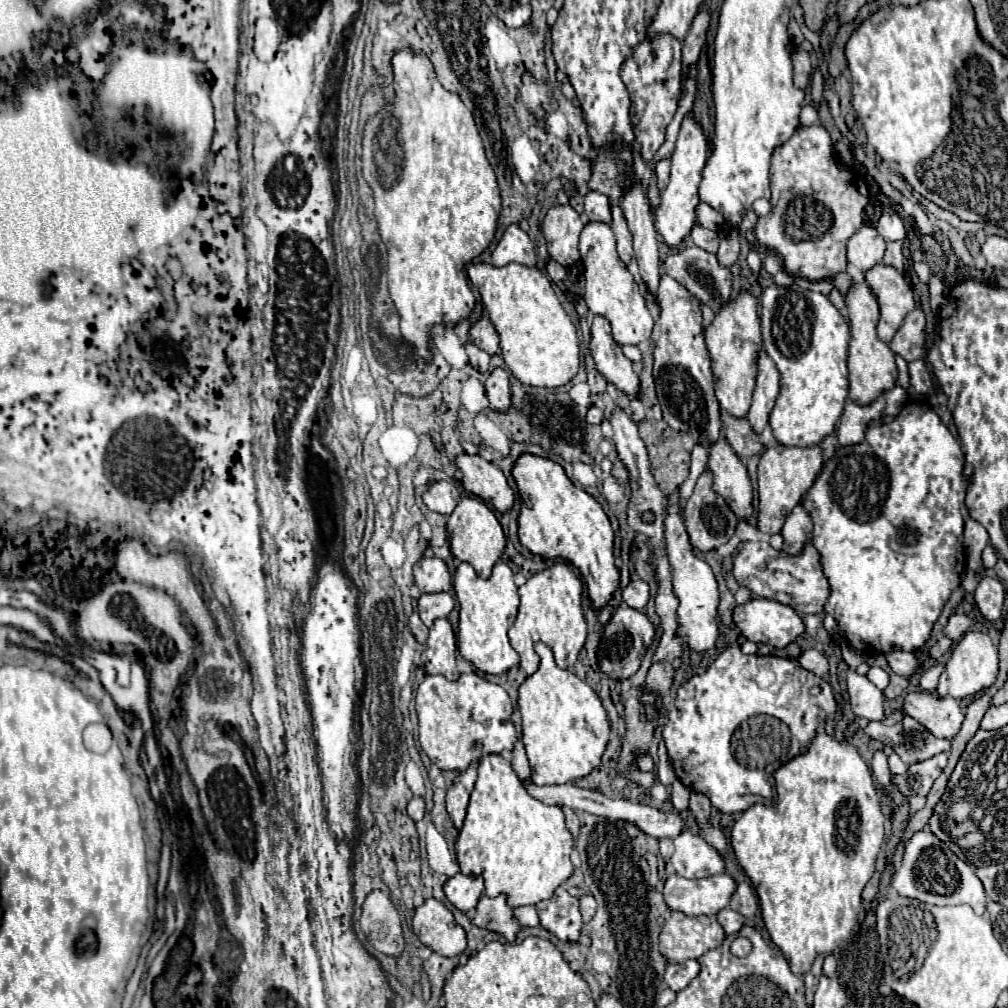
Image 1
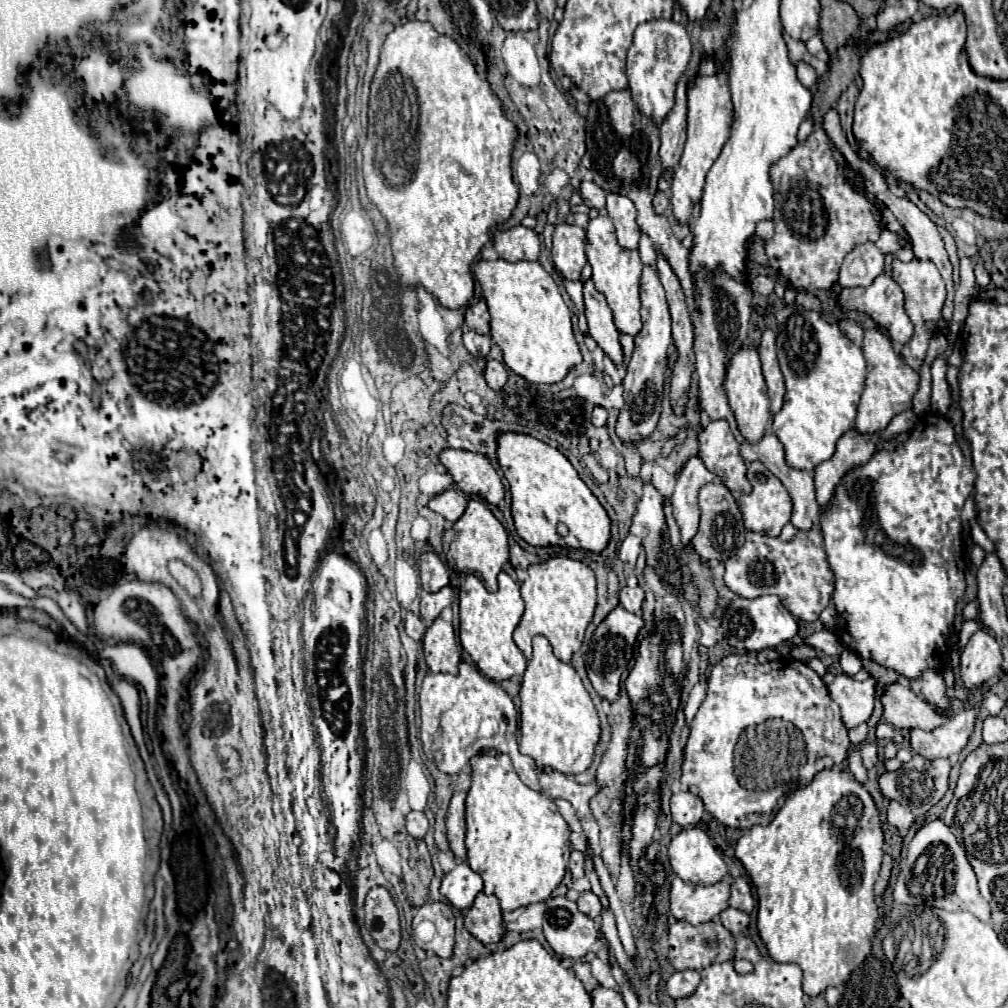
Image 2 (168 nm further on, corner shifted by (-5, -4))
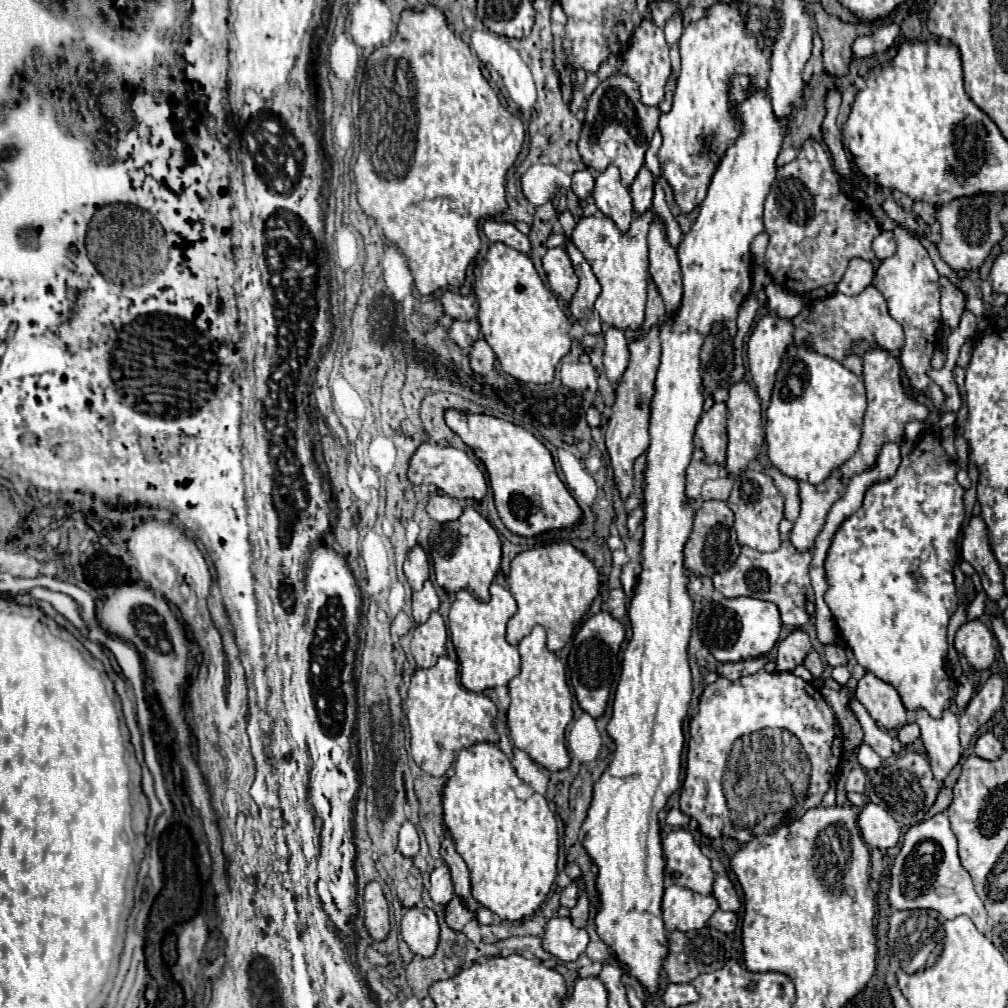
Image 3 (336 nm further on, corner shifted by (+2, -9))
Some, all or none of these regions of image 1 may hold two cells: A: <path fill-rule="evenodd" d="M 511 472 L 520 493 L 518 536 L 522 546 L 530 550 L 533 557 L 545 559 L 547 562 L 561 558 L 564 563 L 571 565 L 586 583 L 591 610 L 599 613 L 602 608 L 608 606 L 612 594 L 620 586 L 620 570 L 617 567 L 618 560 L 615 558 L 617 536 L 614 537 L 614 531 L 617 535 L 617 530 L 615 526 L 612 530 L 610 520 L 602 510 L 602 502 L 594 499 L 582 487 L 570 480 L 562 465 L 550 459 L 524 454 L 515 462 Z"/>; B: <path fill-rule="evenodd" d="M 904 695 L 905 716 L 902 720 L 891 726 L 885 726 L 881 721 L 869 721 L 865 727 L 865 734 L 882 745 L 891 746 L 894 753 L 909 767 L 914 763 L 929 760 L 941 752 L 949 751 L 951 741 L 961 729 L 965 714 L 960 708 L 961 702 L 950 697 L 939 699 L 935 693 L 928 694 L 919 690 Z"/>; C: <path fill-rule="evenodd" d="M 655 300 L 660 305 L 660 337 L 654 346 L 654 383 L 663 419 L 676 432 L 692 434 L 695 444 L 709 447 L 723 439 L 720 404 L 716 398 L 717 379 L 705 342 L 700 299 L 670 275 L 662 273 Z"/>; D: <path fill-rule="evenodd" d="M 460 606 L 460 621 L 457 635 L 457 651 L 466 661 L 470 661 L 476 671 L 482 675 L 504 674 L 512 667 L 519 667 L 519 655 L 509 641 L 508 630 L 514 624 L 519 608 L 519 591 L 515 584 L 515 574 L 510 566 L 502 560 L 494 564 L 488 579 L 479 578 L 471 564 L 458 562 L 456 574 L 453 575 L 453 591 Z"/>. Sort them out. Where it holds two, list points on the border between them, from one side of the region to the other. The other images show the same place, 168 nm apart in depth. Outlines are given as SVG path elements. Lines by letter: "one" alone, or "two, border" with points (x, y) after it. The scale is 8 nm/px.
A: one
B: two, border (905, 715), (911, 715), (917, 719), (933, 736), (951, 740)
C: one
D: one

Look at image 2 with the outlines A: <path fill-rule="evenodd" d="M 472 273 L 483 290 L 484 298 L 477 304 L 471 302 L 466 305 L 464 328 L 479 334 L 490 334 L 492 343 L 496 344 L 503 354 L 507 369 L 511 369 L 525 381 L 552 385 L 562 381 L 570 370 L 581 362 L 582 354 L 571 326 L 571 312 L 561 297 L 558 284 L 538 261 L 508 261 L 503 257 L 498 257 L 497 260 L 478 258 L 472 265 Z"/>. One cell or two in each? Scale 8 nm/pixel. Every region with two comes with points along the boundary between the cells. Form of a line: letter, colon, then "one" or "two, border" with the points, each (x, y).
A: two, border (484, 298), (489, 313), (488, 326), (490, 333)

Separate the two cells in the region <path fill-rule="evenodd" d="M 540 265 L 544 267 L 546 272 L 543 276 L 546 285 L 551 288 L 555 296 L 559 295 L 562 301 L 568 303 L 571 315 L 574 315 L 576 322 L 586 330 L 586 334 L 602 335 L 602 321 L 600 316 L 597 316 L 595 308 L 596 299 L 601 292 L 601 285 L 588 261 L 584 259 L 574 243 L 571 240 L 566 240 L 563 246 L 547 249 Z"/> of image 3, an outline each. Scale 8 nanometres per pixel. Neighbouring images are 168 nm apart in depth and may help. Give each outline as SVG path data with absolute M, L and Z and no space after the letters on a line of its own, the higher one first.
M566 240L563 247L568 251L568 256L579 280L576 293L568 302L570 313L574 315L576 322L586 330L586 334L602 335L602 321L600 316L597 316L595 308L596 299L601 292L601 285L588 261L584 259L574 243Z
M563 246L547 249L540 265L544 267L544 281L551 288L555 296L559 295L562 301L568 303L576 293L579 280L568 256L568 251Z

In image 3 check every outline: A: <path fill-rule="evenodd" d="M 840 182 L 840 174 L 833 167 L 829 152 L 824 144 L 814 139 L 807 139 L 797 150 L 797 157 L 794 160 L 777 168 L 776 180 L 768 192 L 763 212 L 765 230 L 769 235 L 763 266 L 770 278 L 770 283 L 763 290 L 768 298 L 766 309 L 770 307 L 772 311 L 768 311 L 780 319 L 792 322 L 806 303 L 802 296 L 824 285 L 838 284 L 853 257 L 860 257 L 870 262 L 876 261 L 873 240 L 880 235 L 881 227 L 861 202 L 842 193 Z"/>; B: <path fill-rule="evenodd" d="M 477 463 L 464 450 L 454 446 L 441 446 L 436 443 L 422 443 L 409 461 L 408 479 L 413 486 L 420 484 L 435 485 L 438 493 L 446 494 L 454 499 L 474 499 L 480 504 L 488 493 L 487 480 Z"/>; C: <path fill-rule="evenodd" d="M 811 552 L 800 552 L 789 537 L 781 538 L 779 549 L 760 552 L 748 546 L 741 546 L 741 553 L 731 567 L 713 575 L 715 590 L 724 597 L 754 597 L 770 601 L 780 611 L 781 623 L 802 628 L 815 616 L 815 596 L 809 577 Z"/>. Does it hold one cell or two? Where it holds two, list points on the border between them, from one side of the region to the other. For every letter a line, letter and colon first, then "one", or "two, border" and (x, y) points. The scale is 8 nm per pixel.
A: two, border (770, 281), (772, 280), (776, 284), (801, 296)
B: one
C: one

